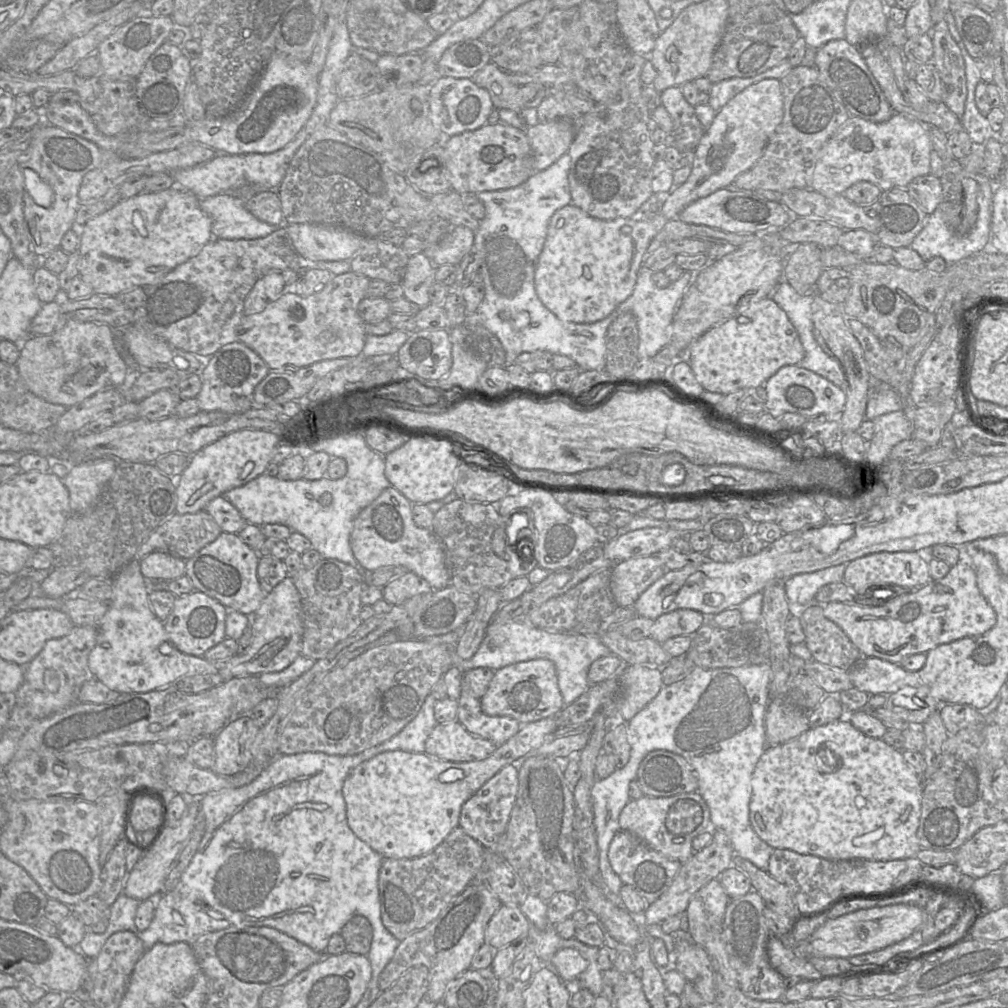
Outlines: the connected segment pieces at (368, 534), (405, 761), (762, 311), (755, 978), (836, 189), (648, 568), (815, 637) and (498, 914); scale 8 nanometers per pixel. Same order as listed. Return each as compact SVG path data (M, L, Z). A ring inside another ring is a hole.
M385 488L353 521L350 545L356 560L368 571L386 566L404 566L424 578L433 589L451 585L444 562L444 550L439 539L430 529L415 525L412 503L396 488Z
M554 716L523 724L509 740L499 745L487 758L469 762L452 762L433 755L402 750L386 751L362 762L347 776L342 787L346 804L347 822L353 833L367 843L383 858L416 858L433 851L459 826L462 805L480 789L485 782L504 766L519 764L538 749L545 738L558 729Z
M770 297L749 304L732 318L710 328L697 338L680 358L686 358L705 391L727 395L742 388L762 386L779 369L786 365L797 365L804 358L805 351L797 330L789 320L785 311ZM739 317L746 317L747 323L739 323Z
M754 890L732 898L727 905L721 939L731 967L736 971L741 991L749 998L761 1001L780 1000L789 983L770 964L767 943L771 936L764 918L765 903Z
M894 113L888 121L884 123L874 123L856 116L850 116L838 128L838 130L833 134L833 136L825 143L825 145L818 153L809 188L800 188L800 189L811 189L819 193L826 194L828 196L836 196L843 194L843 192L847 188L860 181L872 182L873 184L877 185L882 190L882 192L893 188L906 188L909 185L909 183L916 177L930 174L931 172L930 155L932 150L933 150L932 143L927 126L924 123L918 121L917 119L914 119L913 117Z
M657 555L630 558L611 568L610 590L617 606L633 607L634 602L668 571Z
M812 603L799 618L812 660L850 671L864 658L845 632L825 617L823 605Z
M502 905L489 920L485 930L485 944L502 948L519 937L526 937L531 923L519 906Z

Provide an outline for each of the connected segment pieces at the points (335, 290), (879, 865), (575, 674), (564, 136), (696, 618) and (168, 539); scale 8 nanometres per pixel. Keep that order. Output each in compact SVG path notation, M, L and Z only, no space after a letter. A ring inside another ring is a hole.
M349 271L334 276L322 289L308 296L284 292L262 312L243 316L237 330L238 341L255 351L270 371L277 372L294 372L323 360L359 356L367 335L365 322L358 313L358 304L365 298L369 282L366 276Z
M774 849L767 872L788 887L801 912L813 911L835 897L853 891L882 891L911 881L918 881L923 864L917 857L880 861L867 859L829 860L800 854L789 849Z
M492 620L486 628L485 636L469 659L463 660L460 667L464 673L473 668L501 669L505 666L534 659L549 659L556 667L558 687L567 706L581 696L590 686L588 670L596 659L612 655L609 648L602 643L599 635L580 633L549 632L521 621L498 623Z
M555 119L530 126L525 133L532 149L534 171L542 171L567 153L575 127L568 119Z
M677 609L654 620L651 638L663 643L669 638L694 634L707 620L701 612L693 609Z
M205 510L194 514L175 513L147 537L134 559L140 561L151 553L165 552L186 562L221 533L219 525Z

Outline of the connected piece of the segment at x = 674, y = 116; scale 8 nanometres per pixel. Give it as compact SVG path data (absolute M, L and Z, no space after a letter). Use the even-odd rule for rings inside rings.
M678 86L666 88L660 93L660 98L661 105L665 107L673 122L673 130L668 133L664 144L675 147L681 153L694 151L706 131L696 116L695 107L685 100Z

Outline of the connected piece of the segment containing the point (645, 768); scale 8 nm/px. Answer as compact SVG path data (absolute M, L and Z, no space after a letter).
M655 750L644 757L636 781L645 796L670 797L698 789L697 775L689 763L665 750Z

